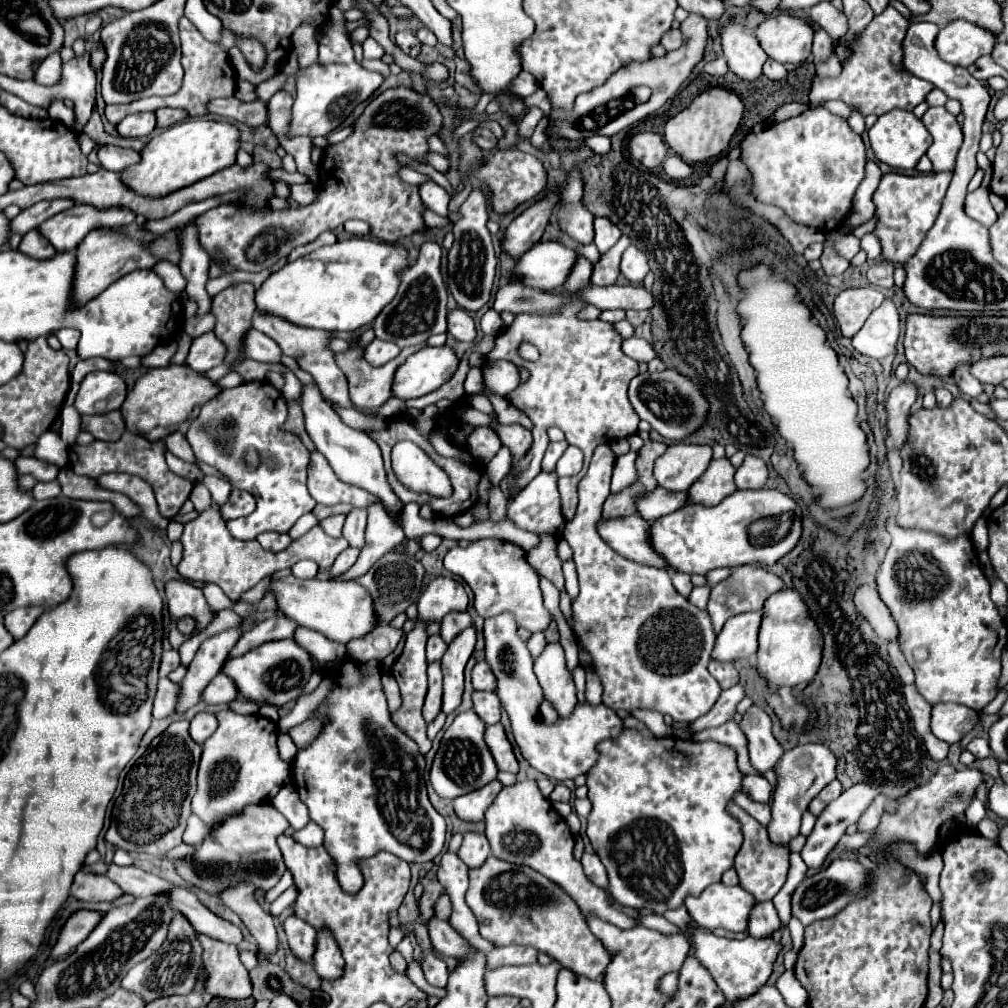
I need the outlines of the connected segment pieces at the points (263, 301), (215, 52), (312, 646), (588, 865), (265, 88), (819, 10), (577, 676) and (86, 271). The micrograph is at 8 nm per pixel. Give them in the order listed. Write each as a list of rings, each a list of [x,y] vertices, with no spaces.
[[[360,237],[338,241],[330,247],[318,249],[316,259],[300,257],[272,273],[260,289],[256,289],[256,309],[300,327],[354,331],[372,323],[374,317],[394,299],[398,291],[396,273],[406,267],[406,251],[400,245]]]
[[[186,17],[180,19],[180,41],[182,41],[182,63],[184,63],[184,83],[182,89],[176,95],[170,97],[150,97],[140,99],[126,105],[106,105],[106,119],[112,125],[118,125],[126,115],[136,111],[158,111],[160,107],[182,107],[190,113],[190,117],[206,117],[208,115],[208,103],[218,97],[232,97],[236,91],[236,73],[228,59],[228,43],[220,41],[212,43],[208,41]]]
[[[298,627],[296,643],[300,647],[304,647],[306,651],[310,651],[310,655],[314,655],[318,659],[318,663],[324,667],[328,667],[328,663],[336,661],[338,655],[346,655],[346,649],[340,643],[334,643],[334,641],[322,637],[320,633],[312,633],[302,627]]]
[[[584,853],[582,855],[582,867],[584,867],[584,873],[586,877],[598,885],[598,887],[606,887],[608,885],[608,877],[606,877],[606,869],[602,865],[602,861],[598,859],[596,853]]]
[[[279,73],[278,75],[274,76],[274,78],[266,81],[266,83],[260,83],[259,85],[256,85],[256,97],[268,102],[274,93],[283,87],[284,83],[289,78],[290,77],[288,75]]]
[[[822,1],[814,7],[810,7],[808,17],[812,23],[816,23],[820,29],[824,29],[832,37],[832,41],[842,39],[848,31],[846,17],[836,7],[832,7],[828,1]]]
[[[580,665],[578,669],[574,669],[572,677],[574,677],[576,689],[578,689],[578,701],[584,701],[586,703],[586,695],[584,695],[584,691],[586,691],[586,669]]]
[[[136,223],[120,229],[90,231],[76,247],[76,271],[70,291],[70,301],[74,301],[72,305],[74,307],[86,305],[90,299],[100,295],[112,281],[134,269],[150,269],[156,263],[156,259],[150,253],[146,253],[144,245],[154,237],[156,235],[150,235],[142,225]]]

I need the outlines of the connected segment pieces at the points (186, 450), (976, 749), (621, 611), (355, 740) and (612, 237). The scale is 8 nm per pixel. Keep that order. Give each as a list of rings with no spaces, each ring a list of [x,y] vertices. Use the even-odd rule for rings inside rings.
[[[176,431],[176,433],[168,435],[168,437],[166,437],[166,445],[170,447],[170,451],[172,451],[178,459],[188,461],[188,463],[196,463],[196,457],[194,457],[194,453],[192,453],[190,445],[186,445],[186,439],[182,437],[182,433],[180,433],[180,431]]]
[[[972,739],[966,749],[968,749],[974,757],[978,757],[978,759],[990,755],[990,747],[988,747],[988,741],[986,741],[986,739]]]
[[[608,443],[604,445],[598,445],[598,449],[594,451],[594,457],[590,461],[590,467],[588,467],[588,473],[582,477],[582,481],[578,483],[578,509],[576,509],[576,515],[570,523],[566,523],[564,527],[564,539],[570,543],[572,551],[574,551],[574,563],[576,563],[576,571],[578,571],[578,581],[580,581],[580,593],[578,597],[572,601],[572,631],[576,635],[576,641],[588,651],[592,663],[592,671],[598,675],[600,683],[602,683],[602,701],[606,707],[610,709],[626,709],[626,711],[636,711],[636,709],[652,709],[652,711],[660,711],[662,715],[670,715],[674,721],[678,723],[690,723],[702,715],[706,715],[710,711],[710,707],[716,703],[716,699],[720,697],[722,689],[718,685],[718,681],[708,673],[708,663],[710,663],[710,653],[712,653],[712,647],[714,647],[714,639],[716,639],[716,633],[712,629],[712,621],[710,621],[710,615],[698,607],[694,607],[686,597],[682,597],[672,581],[670,581],[670,575],[666,569],[656,569],[656,567],[650,567],[650,565],[640,565],[640,563],[634,563],[634,561],[628,561],[626,557],[614,553],[602,539],[598,539],[598,533],[596,533],[596,523],[602,515],[602,503],[606,501],[606,497],[610,495],[610,479],[612,479],[612,469],[614,469],[614,453],[610,449]]]
[[[342,659],[328,671],[332,677],[338,677],[338,681],[332,685],[324,701],[312,711],[314,717],[322,719],[322,727],[310,745],[298,749],[292,761],[292,777],[296,791],[300,793],[300,801],[310,811],[310,819],[324,829],[324,847],[338,865],[342,891],[358,893],[362,889],[362,873],[356,865],[358,859],[372,857],[386,849],[408,863],[432,861],[444,849],[446,821],[428,799],[424,783],[424,755],[418,751],[418,745],[390,719],[380,681],[380,663],[376,659]]]
[[[596,217],[594,219],[594,231],[596,231],[596,235],[594,235],[594,243],[596,243],[596,247],[598,247],[598,251],[604,255],[610,247],[614,247],[616,245],[616,241],[620,239],[620,229],[614,225],[614,223],[610,223],[606,217]]]

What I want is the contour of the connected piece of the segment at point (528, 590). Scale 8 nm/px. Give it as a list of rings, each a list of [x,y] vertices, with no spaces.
[[[502,539],[474,541],[470,547],[454,547],[444,557],[444,567],[460,575],[474,591],[474,607],[480,617],[488,619],[502,611],[516,615],[520,627],[536,633],[546,631],[554,615],[544,607],[544,597],[538,585],[538,575],[526,561],[526,553]]]

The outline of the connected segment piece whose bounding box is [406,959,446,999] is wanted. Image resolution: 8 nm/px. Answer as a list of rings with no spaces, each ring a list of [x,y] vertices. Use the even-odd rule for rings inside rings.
[[[415,959],[410,965],[408,965],[406,974],[417,987],[427,994],[436,996],[439,999],[442,999],[446,995],[446,989],[432,987],[427,983],[418,960]]]

